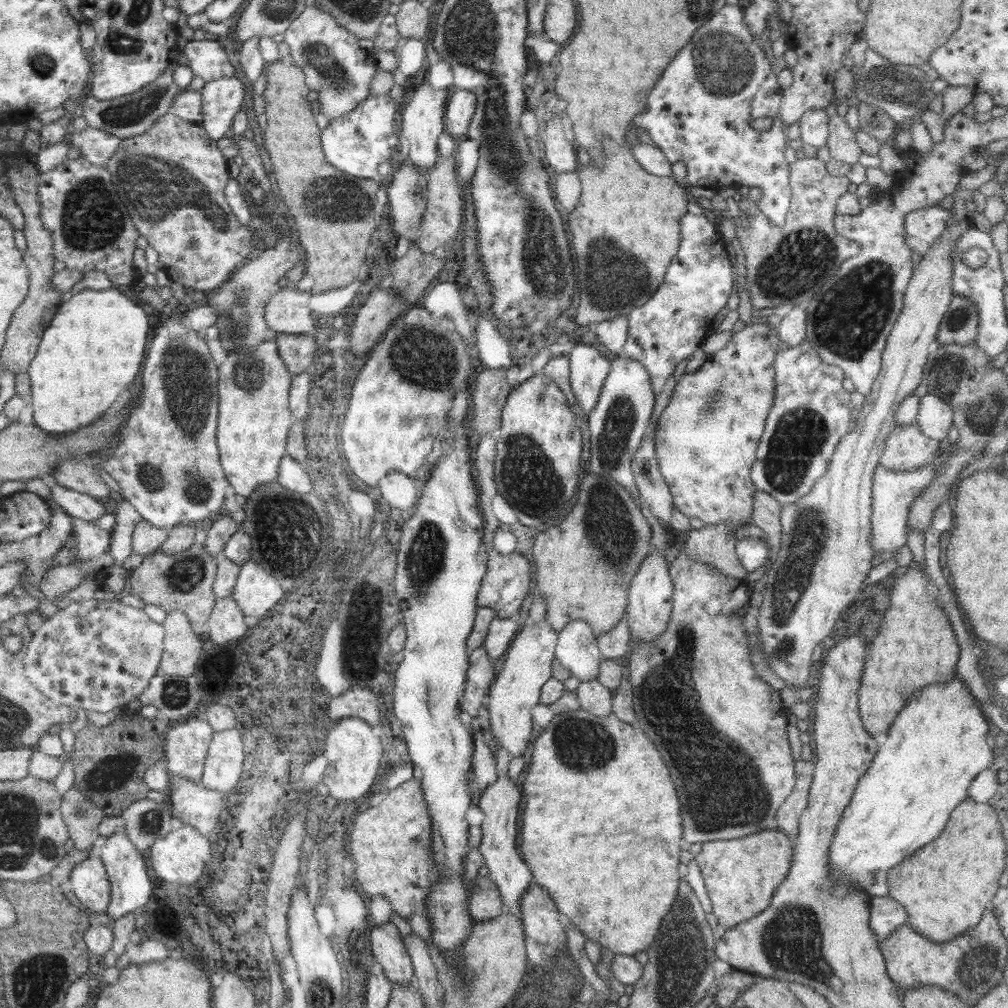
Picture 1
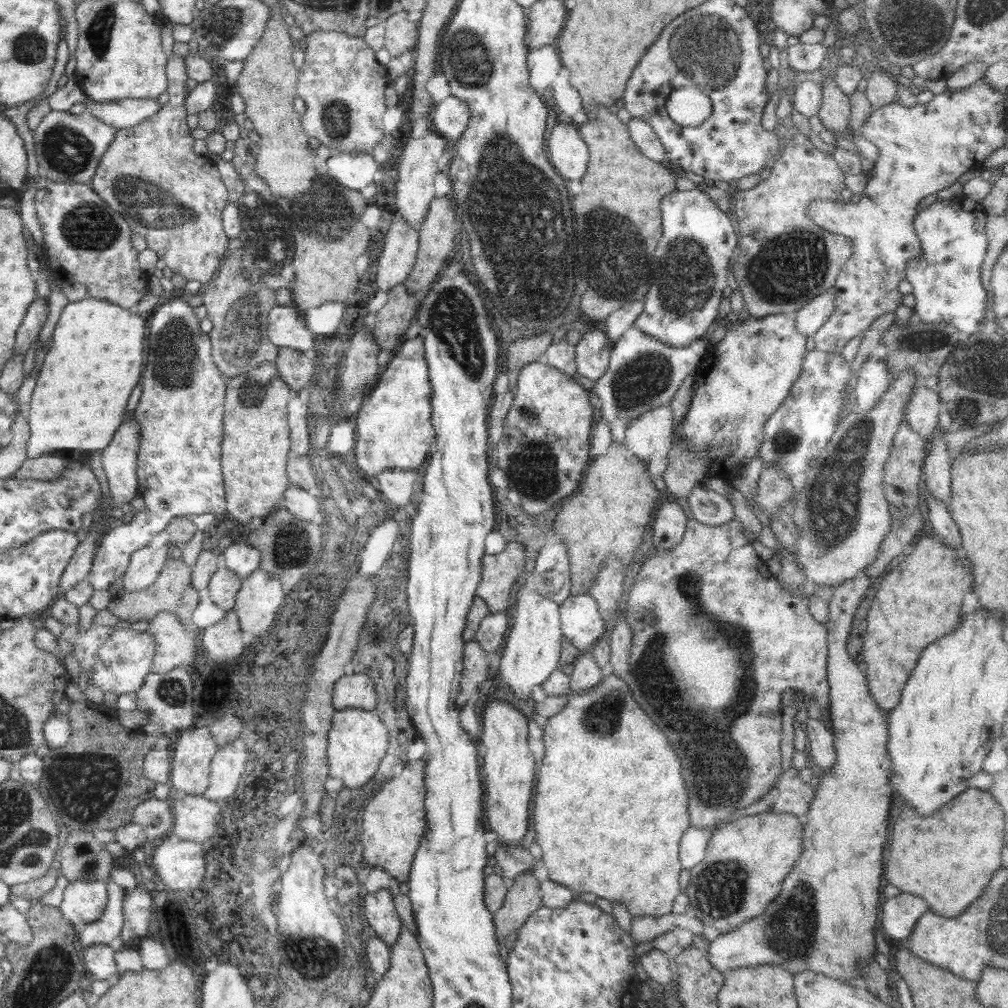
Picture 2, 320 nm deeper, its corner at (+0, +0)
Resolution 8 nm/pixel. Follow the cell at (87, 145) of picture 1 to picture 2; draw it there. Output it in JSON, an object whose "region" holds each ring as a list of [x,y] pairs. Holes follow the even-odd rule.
{"region":[[[87,111],[78,116],[70,112],[48,112],[32,130],[39,175],[54,183],[89,185],[116,131]]]}

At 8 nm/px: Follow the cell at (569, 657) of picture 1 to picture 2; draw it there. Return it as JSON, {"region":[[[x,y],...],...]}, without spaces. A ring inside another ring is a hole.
{"region":[[[588,594],[570,596],[559,605],[559,615],[564,637],[582,653],[608,633],[596,599]]]}

